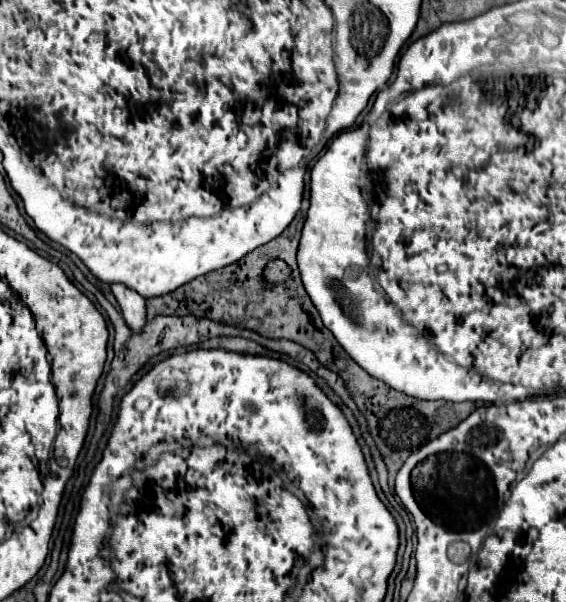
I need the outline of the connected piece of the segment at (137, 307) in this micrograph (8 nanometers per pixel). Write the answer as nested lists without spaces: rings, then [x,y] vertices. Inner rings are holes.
[[[112,285],[112,293],[120,305],[126,325],[134,333],[140,333],[142,327],[146,325],[146,301],[140,295],[136,295],[134,291],[124,289],[122,285]]]

